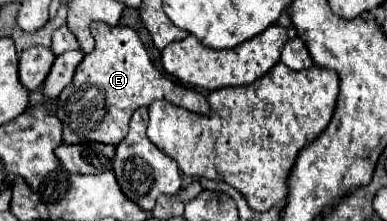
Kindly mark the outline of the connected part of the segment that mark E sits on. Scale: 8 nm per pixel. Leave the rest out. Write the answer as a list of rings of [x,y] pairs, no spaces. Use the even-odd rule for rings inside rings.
[[[93,22],[91,34],[95,38],[95,50],[91,54],[85,54],[79,62],[79,68],[75,72],[73,82],[63,88],[59,100],[57,100],[57,116],[63,124],[63,142],[65,144],[79,144],[79,142],[103,142],[103,144],[119,144],[127,136],[127,126],[131,114],[141,108],[149,106],[155,100],[165,100],[175,106],[181,106],[185,110],[197,112],[197,114],[209,114],[209,102],[203,94],[199,94],[195,88],[185,86],[181,82],[171,80],[167,74],[159,72],[145,50],[145,46],[139,40],[139,34],[133,28],[127,26],[107,26],[105,22]]]

